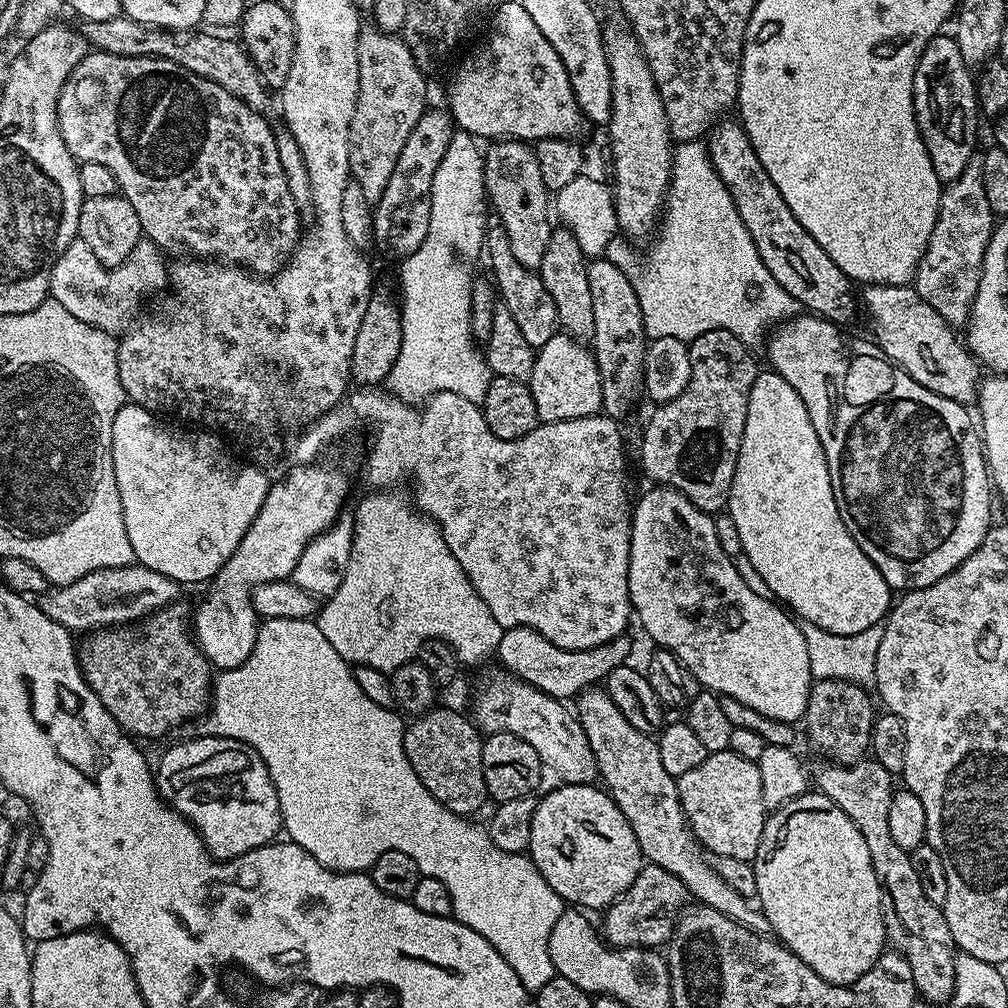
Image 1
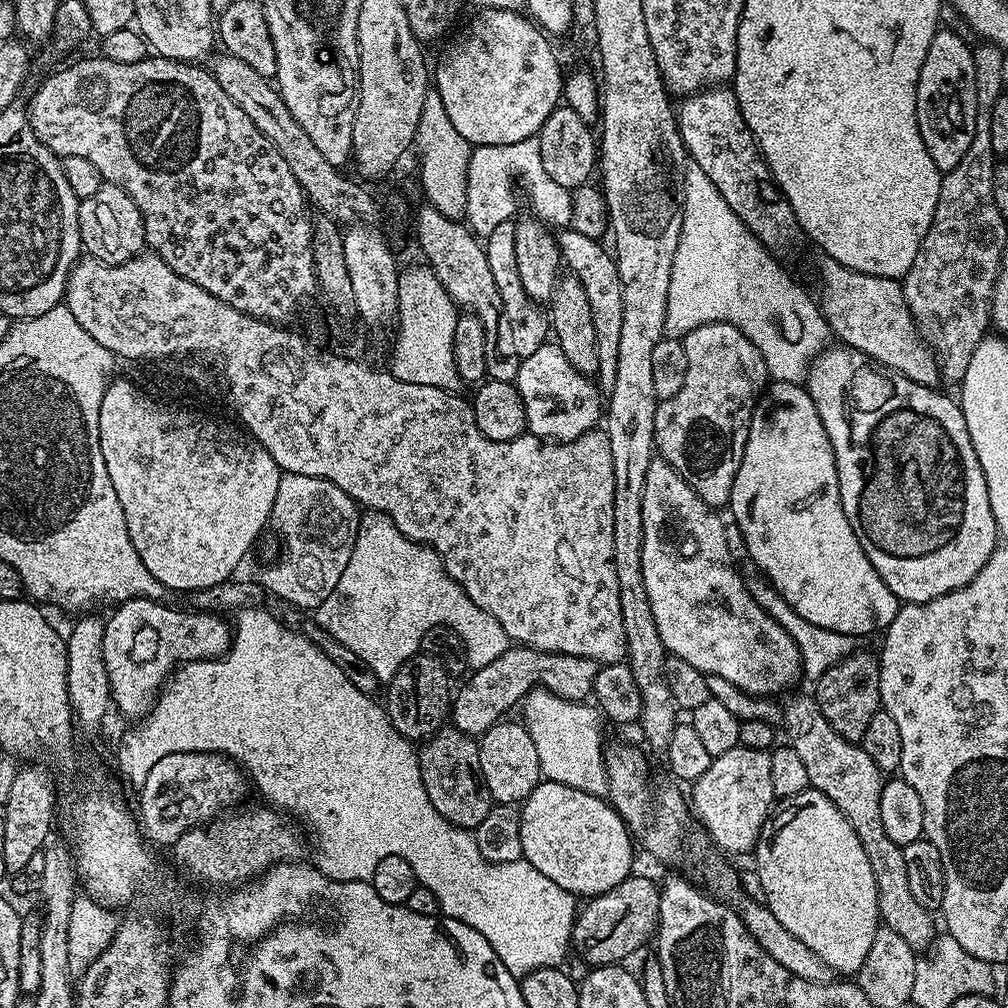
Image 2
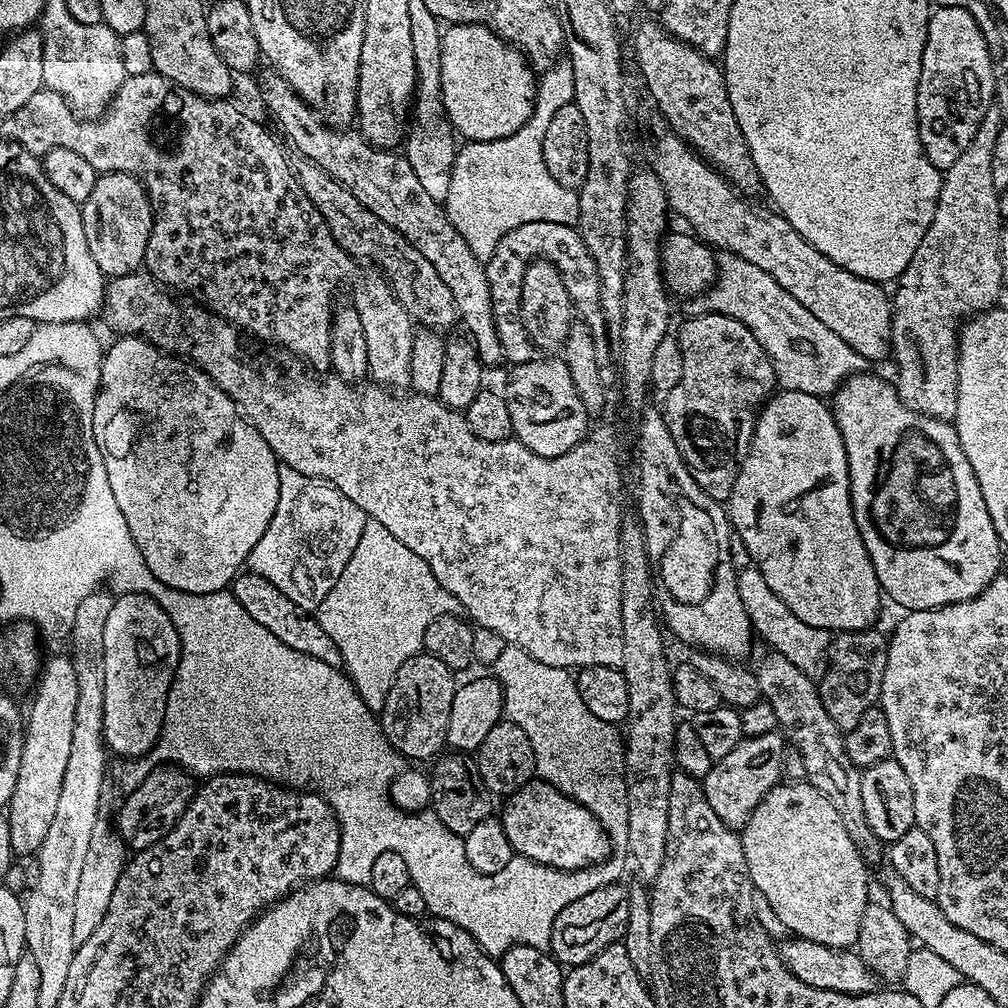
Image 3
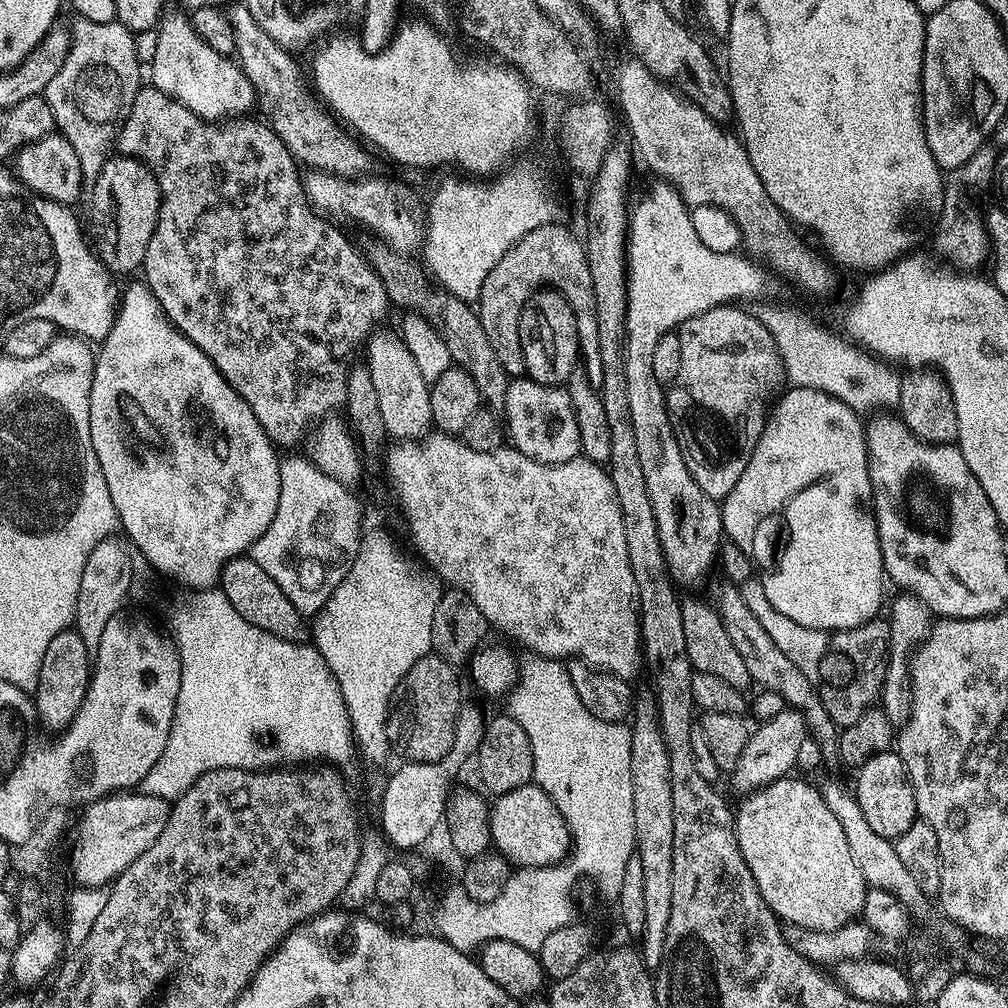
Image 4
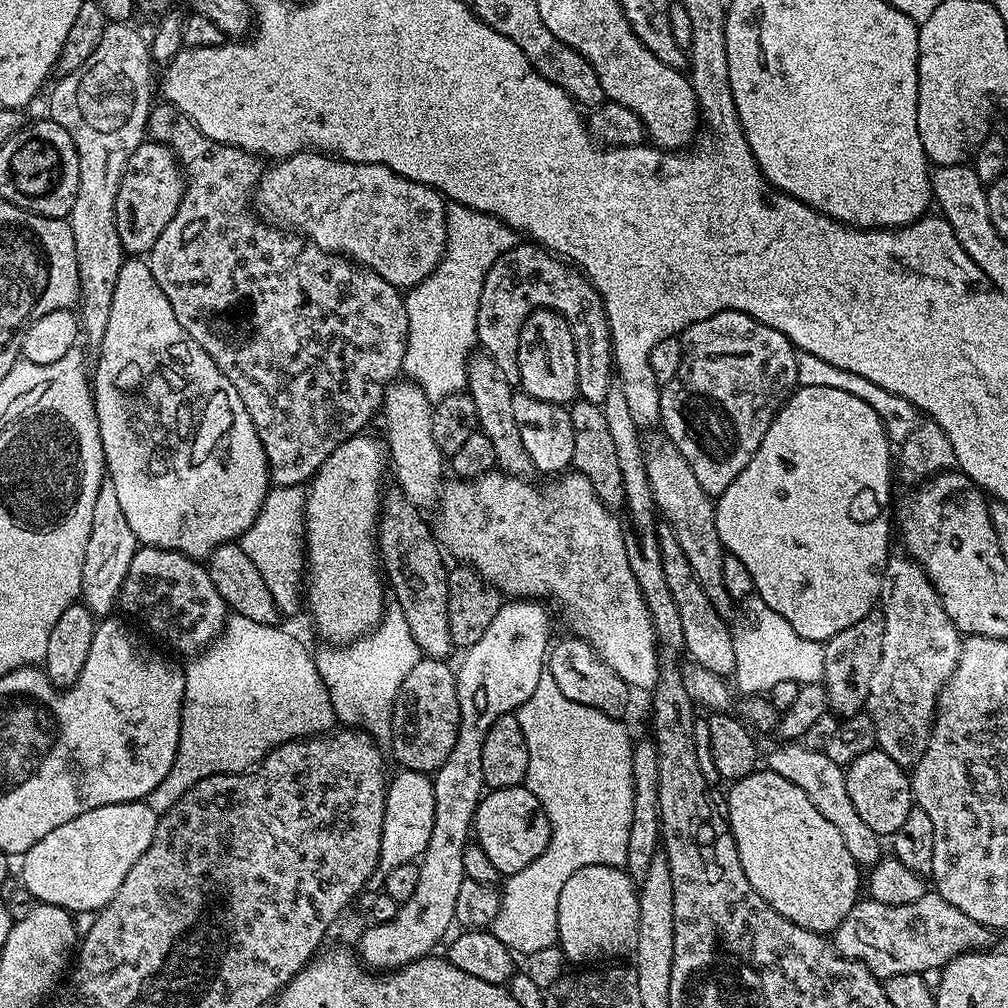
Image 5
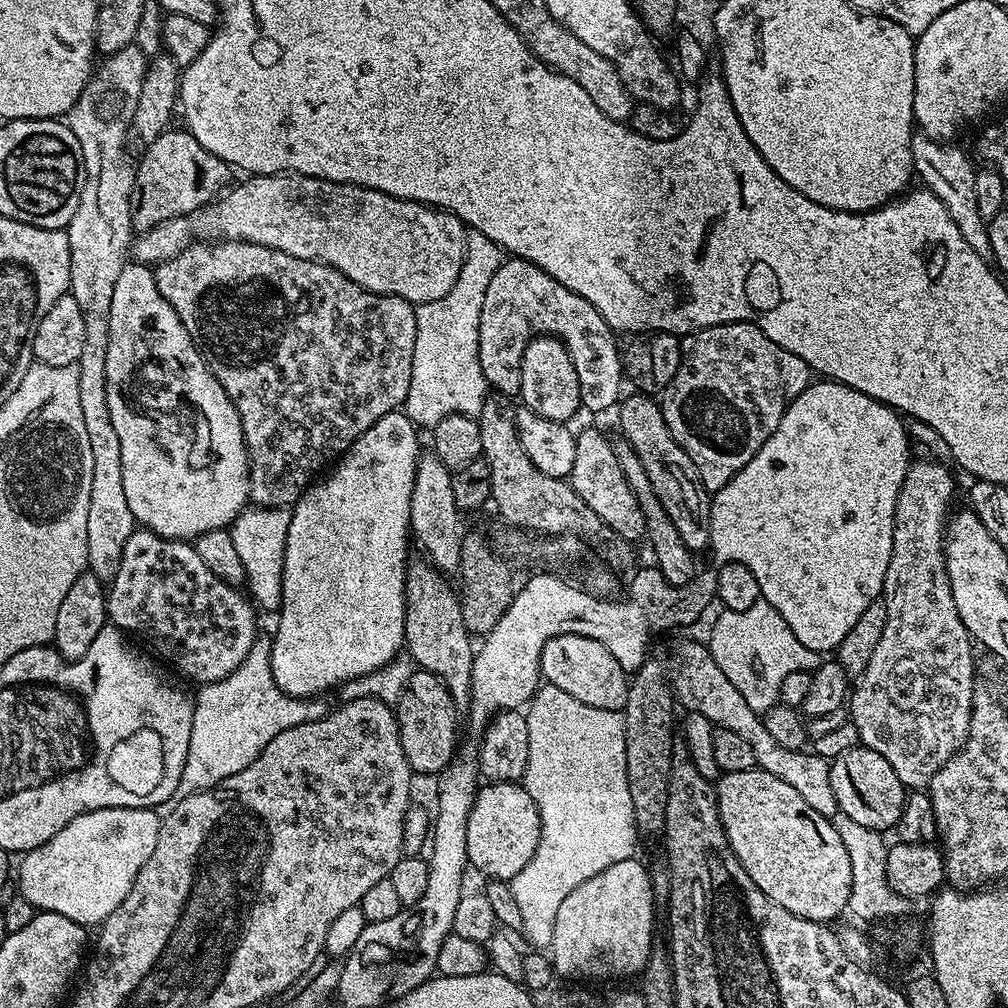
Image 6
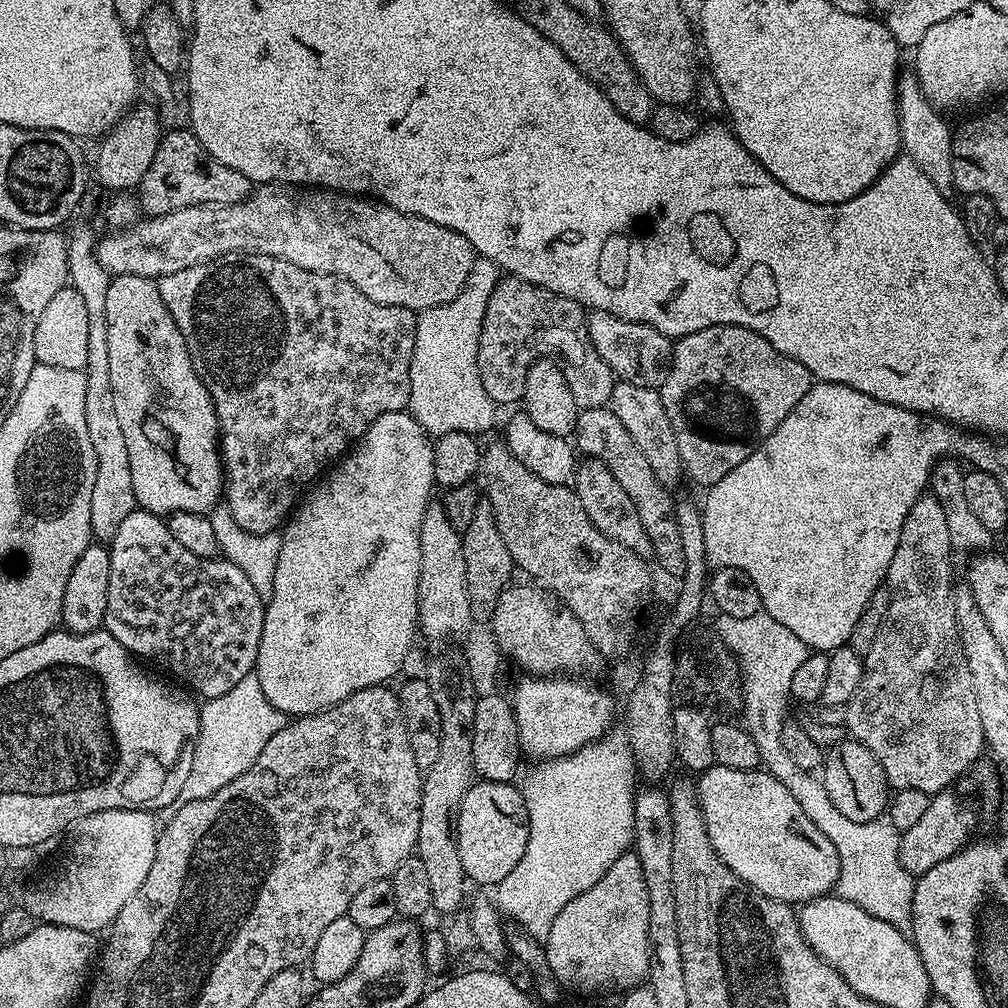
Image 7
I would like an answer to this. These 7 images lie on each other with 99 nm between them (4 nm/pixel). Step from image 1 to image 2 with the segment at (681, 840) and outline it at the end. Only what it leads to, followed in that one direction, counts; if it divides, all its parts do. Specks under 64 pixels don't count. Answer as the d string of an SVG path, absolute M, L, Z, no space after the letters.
M609 743L604 749L604 765L608 774L607 799L616 813L624 819L633 841L639 847L641 844L654 859L661 860L664 864L673 864L676 867L673 869L699 882L713 900L719 900L721 904L733 908L748 933L760 943L766 954L770 954L770 958L774 958L774 962L778 962L778 966L786 966L790 974L806 978L806 982L825 983L829 979L830 970L822 962L822 958L818 958L818 954L814 954L814 950L810 950L806 942L794 938L794 934L790 934L790 930L786 930L786 926L782 926L782 922L774 918L767 904L759 904L744 893L740 884L741 873L724 861L727 859L708 839L708 833L690 815L690 804L685 793L683 796L675 788L675 783L648 785L648 760L644 757L645 749L640 748L635 748L632 744Z

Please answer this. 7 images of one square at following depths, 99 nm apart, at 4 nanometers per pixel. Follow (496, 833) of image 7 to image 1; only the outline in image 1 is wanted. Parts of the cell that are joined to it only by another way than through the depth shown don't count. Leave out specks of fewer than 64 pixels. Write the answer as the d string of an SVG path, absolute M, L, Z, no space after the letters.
M565 784L536 801L527 855L565 905L604 910L620 899L646 864L630 822L603 787Z

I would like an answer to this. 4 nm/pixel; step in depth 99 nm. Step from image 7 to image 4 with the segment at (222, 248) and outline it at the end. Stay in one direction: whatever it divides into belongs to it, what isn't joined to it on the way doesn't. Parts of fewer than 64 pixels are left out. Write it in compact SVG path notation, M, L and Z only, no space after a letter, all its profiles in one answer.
M312 170L303 177L302 183L304 192L308 196L308 203L329 221L349 220L350 223L373 232L377 236L373 237L381 245L391 248L394 252L419 253L426 240L425 205L422 200L420 204L414 189L407 188L396 180L387 180L384 176L376 175L368 174L363 178L349 178Z

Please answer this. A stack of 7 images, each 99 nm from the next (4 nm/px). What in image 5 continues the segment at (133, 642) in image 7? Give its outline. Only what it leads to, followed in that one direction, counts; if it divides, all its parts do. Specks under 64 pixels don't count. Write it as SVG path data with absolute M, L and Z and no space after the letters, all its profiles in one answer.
M137 547L134 558L130 558L130 570L126 570L126 582L122 582L119 607L137 616L156 636L161 636L172 648L180 652L199 654L211 645L224 631L224 622L230 615L228 603L214 590L207 567L199 559L183 556L181 552L165 548Z

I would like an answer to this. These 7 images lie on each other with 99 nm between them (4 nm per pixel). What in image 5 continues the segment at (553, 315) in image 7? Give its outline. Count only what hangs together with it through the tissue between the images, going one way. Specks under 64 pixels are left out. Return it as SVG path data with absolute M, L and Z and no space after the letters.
M517 242L490 270L482 286L482 298L478 302L478 318L476 319L476 338L479 347L487 356L494 358L499 369L506 374L506 379L511 384L517 383L520 371L516 355L520 345L520 331L531 314L533 308L550 308L559 312L566 318L566 322L573 325L572 333L576 338L576 347L581 353L592 352L592 403L603 405L606 393L614 383L614 365L612 362L612 335L608 329L608 319L604 313L602 298L597 296L588 277L579 268L569 267L561 257L551 253L547 248L541 248L531 242Z

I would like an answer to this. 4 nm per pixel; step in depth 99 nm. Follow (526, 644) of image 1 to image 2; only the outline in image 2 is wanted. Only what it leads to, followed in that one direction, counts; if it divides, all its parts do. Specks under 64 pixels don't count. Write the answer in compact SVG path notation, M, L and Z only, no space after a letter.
M510 646L504 651L502 658L494 658L490 666L475 669L463 681L465 684L461 686L460 693L451 697L451 727L457 728L467 736L479 738L486 730L490 730L490 726L499 724L505 714L511 713L508 711L515 704L517 707L534 686L545 688L547 692L553 692L567 700L587 701L592 696L594 678L600 667L601 665L590 658Z

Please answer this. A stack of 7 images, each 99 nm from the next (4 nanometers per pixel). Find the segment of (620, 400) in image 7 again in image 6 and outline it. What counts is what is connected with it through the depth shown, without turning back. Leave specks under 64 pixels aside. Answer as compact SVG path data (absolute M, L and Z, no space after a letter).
M625 395L618 405L620 412L620 428L623 439L627 440L638 454L642 466L646 466L646 474L650 477L650 486L654 486L654 494L658 494L658 502L662 502L666 514L670 514L670 522L678 530L682 542L693 554L707 549L712 543L710 538L710 514L712 513L712 496L700 481L694 462L690 462L690 454L678 446L678 442L670 434L670 426L666 426L663 407L656 404L651 395Z

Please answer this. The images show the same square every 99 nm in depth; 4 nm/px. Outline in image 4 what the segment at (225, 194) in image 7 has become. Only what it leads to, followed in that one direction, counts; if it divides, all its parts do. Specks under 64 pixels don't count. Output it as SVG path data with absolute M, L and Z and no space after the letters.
M113 155L104 164L92 190L92 216L100 227L98 257L113 274L132 272L144 263L146 246L160 217L160 187L152 169L135 156Z

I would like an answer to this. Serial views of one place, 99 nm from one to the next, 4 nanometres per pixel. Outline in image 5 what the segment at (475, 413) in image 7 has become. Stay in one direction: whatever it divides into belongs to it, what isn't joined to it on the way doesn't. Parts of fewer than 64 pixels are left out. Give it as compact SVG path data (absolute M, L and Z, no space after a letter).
M455 202L449 203L446 208L446 234L448 241L438 267L421 284L403 293L408 319L408 349L404 355L402 372L433 402L467 389L468 357L473 355L478 344L476 319L484 279L490 266L494 266L494 262L498 262L498 258L502 258L502 254L506 254L506 250L510 250L518 242L517 233L513 232L507 224L503 224L497 216Z

